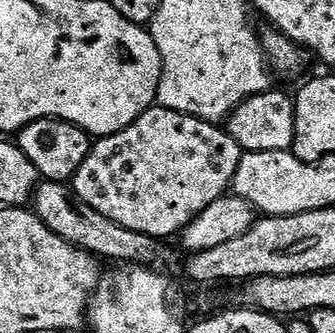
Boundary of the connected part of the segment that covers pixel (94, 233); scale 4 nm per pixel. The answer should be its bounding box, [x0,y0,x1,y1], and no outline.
[32,180,174,266]

